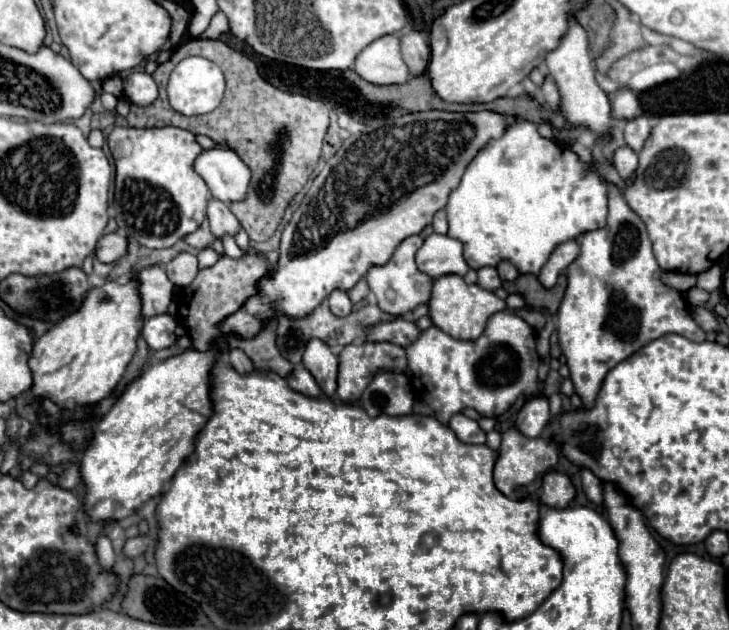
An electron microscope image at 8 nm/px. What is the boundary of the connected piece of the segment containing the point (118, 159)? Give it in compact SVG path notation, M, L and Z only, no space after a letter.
M163 126L163 128L115 128L109 138L109 150L115 158L115 220L119 224L119 232L135 238L147 248L169 248L177 240L185 238L187 234L195 232L207 214L207 202L211 198L209 188L205 186L205 180L193 170L193 162L197 160L197 154L203 152L203 148L197 144L195 134L183 128L175 126Z

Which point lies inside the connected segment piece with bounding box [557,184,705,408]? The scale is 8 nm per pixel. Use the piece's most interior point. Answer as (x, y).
(612, 308)

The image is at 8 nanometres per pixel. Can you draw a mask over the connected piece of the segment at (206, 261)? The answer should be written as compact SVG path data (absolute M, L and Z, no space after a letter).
M205 248L197 254L197 258L199 258L199 268L207 268L207 266L213 266L219 260L219 254L213 248Z

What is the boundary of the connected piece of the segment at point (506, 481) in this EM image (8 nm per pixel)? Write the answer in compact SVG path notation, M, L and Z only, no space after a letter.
M511 426L503 432L503 442L499 448L499 458L495 464L495 486L509 498L515 498L515 490L521 486L529 486L537 476L549 472L559 460L559 446L547 438L525 438L525 434L517 434L517 428Z

